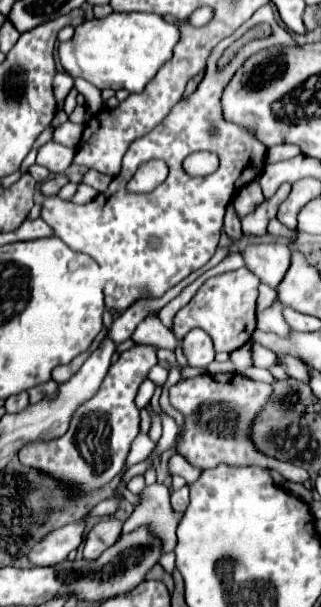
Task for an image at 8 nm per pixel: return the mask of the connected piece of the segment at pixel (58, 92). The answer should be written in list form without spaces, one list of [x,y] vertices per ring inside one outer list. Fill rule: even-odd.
[[[58,72],[54,76],[54,96],[56,96],[56,102],[58,102],[58,110],[62,110],[62,104],[64,104],[64,98],[68,94],[68,90],[74,86],[74,80],[70,74],[66,72]]]

